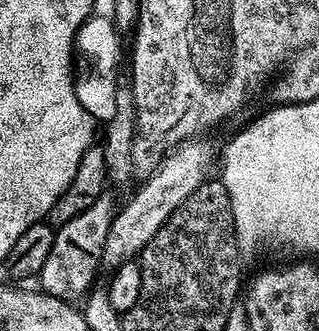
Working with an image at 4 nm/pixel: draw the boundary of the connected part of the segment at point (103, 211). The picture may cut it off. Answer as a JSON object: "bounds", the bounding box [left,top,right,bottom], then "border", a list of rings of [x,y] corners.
{"bounds":[37,193,116,301],"border":[[[104,193],[85,209],[85,213],[57,228],[53,249],[49,249],[49,257],[45,257],[45,265],[37,276],[41,290],[58,299],[79,301],[96,286],[95,274],[101,271],[105,237],[109,237],[109,225],[113,225],[116,210],[114,197],[111,193]]]}

